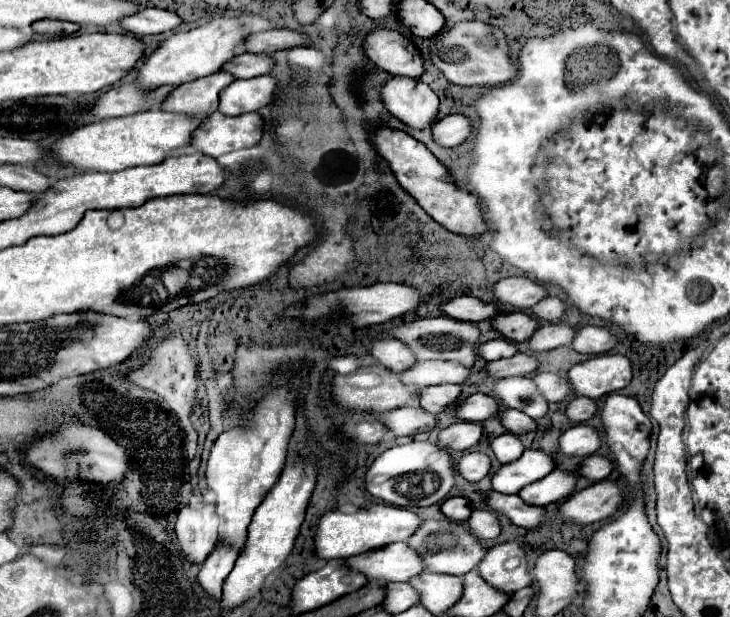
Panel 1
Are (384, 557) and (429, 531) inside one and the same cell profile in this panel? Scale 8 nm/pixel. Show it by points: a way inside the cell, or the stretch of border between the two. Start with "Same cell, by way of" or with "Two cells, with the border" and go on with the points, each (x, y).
Two cells, with the border (407, 541), (407, 543), (422, 557), (422, 560), (424, 560), (424, 564), (426, 565), (425, 571)

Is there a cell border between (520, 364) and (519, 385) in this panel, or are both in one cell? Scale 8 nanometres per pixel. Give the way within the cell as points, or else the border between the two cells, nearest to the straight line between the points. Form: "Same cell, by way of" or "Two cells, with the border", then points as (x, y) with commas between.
Two cells, with the border (502, 376), (506, 378), (509, 378), (513, 375), (532, 376)

